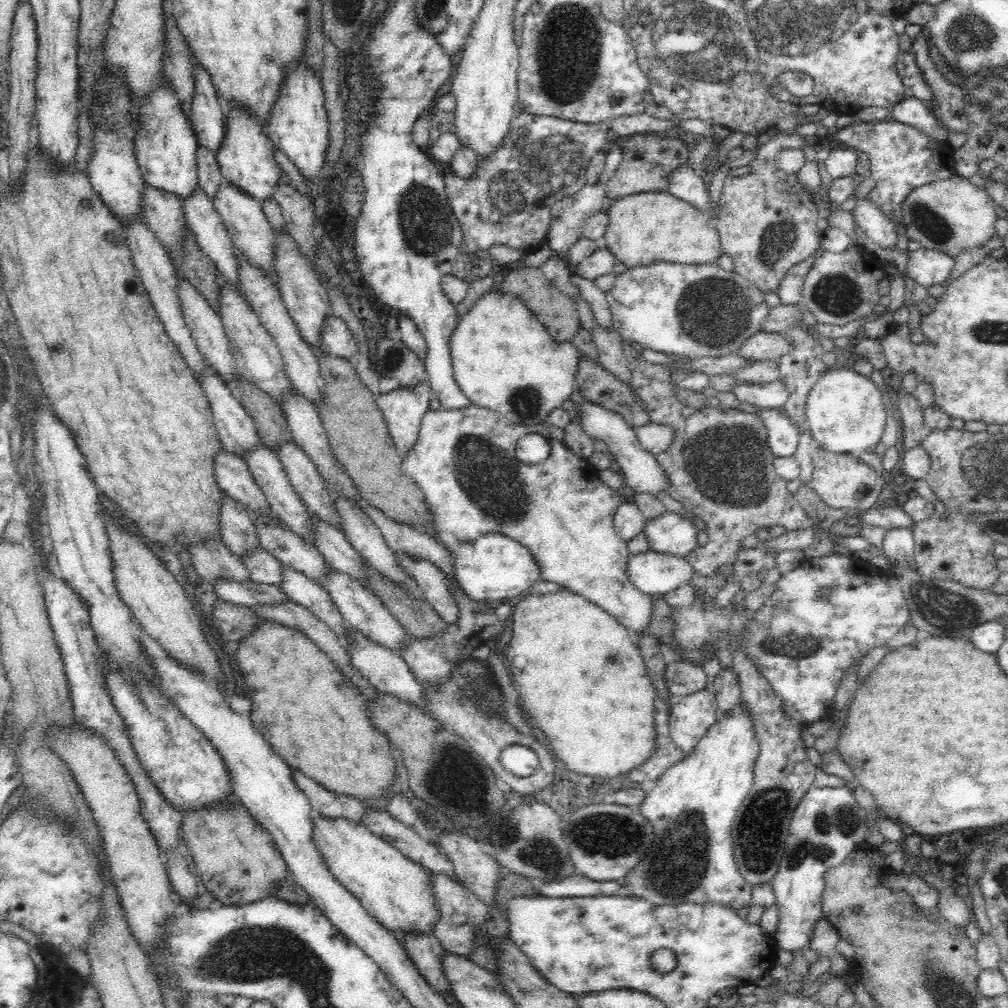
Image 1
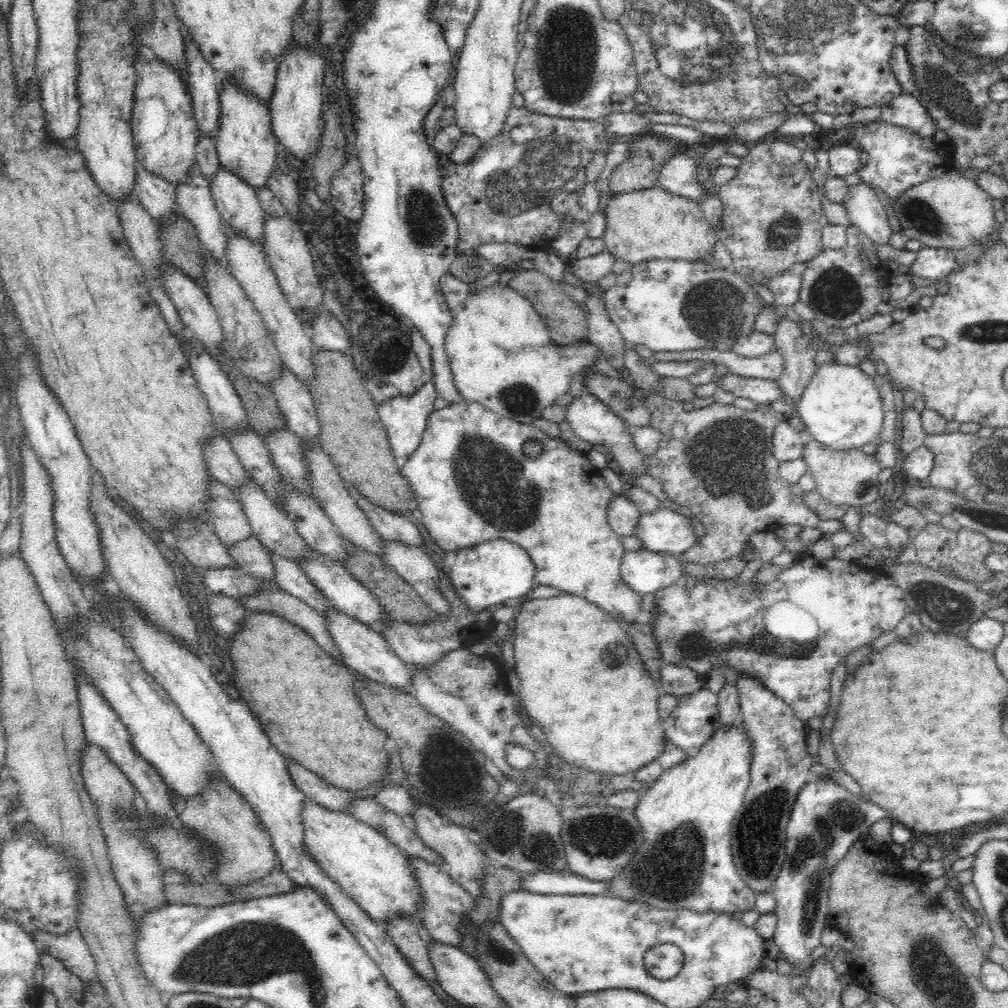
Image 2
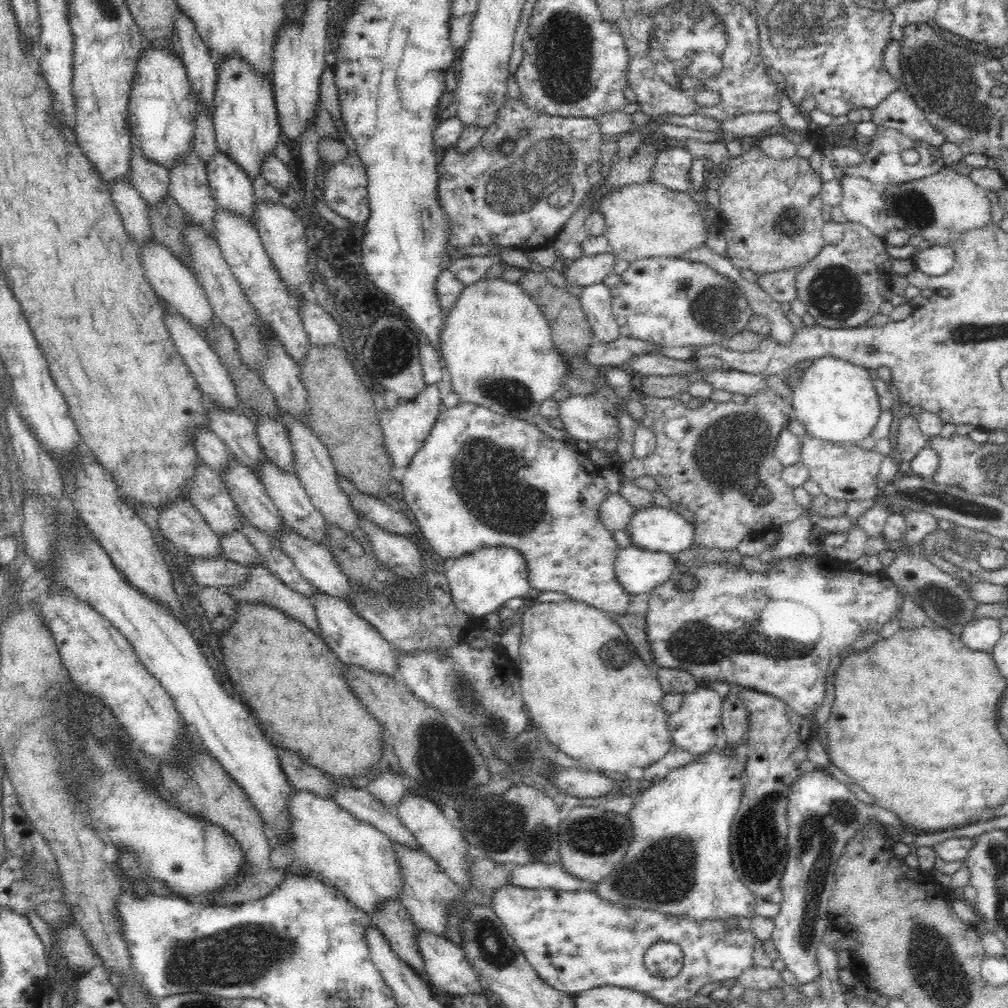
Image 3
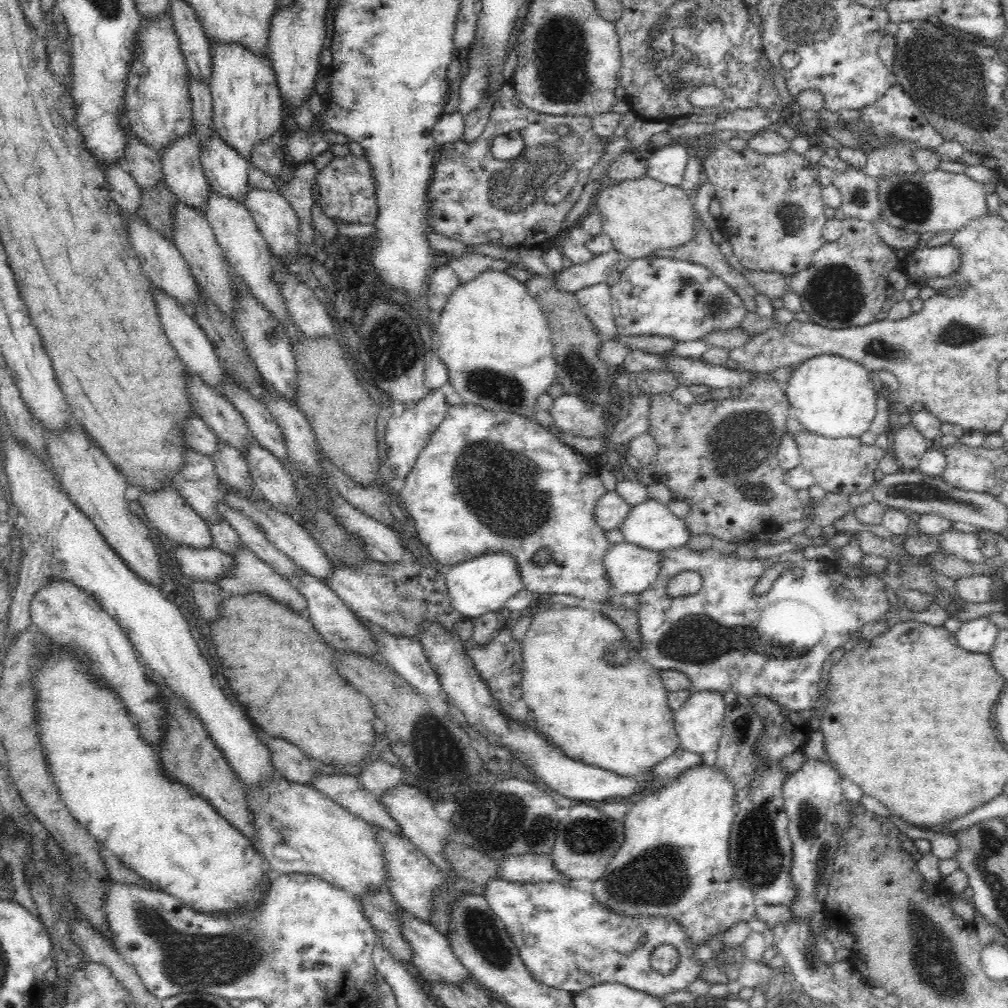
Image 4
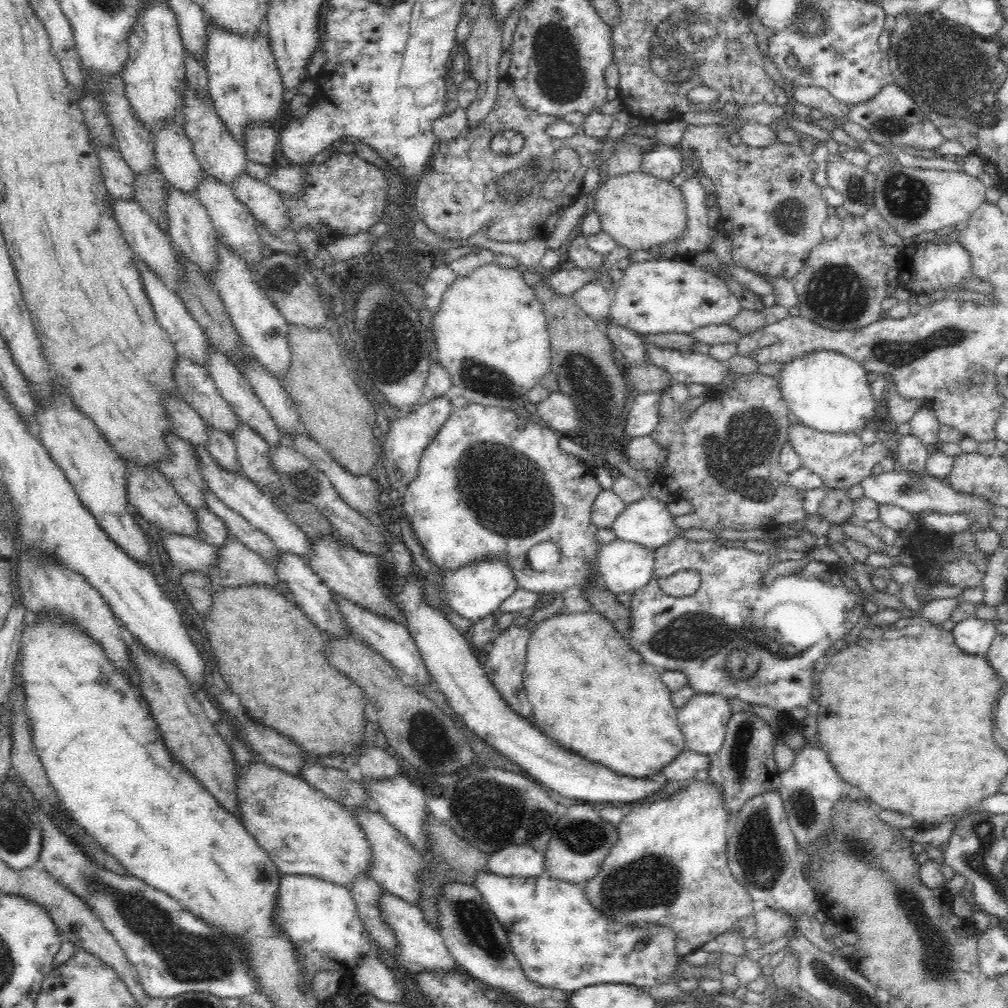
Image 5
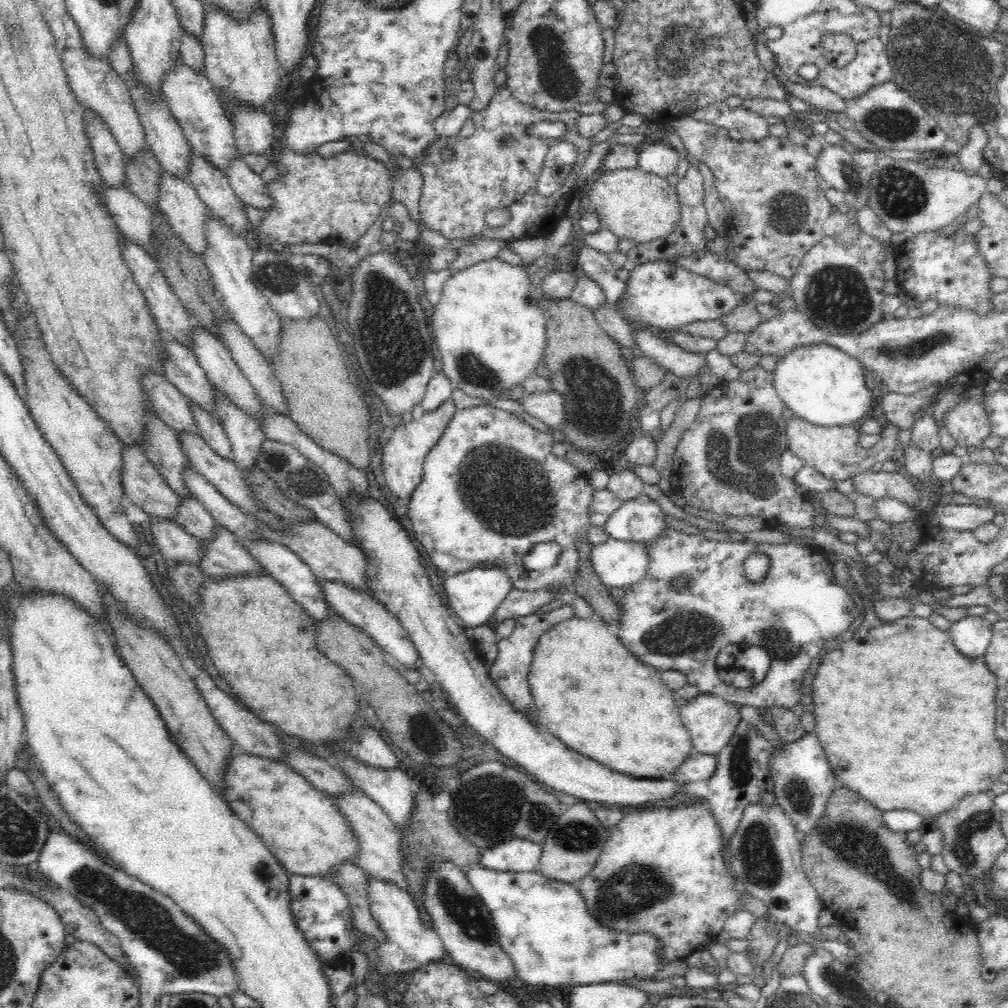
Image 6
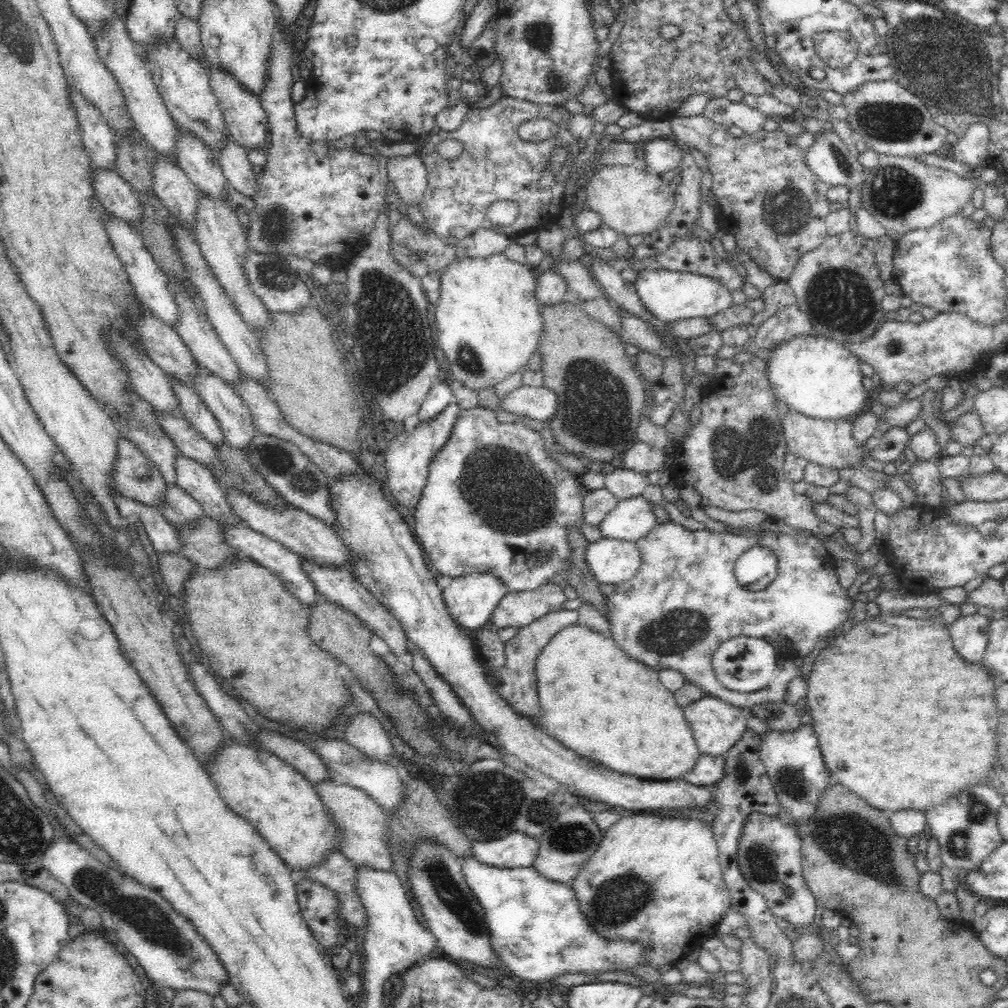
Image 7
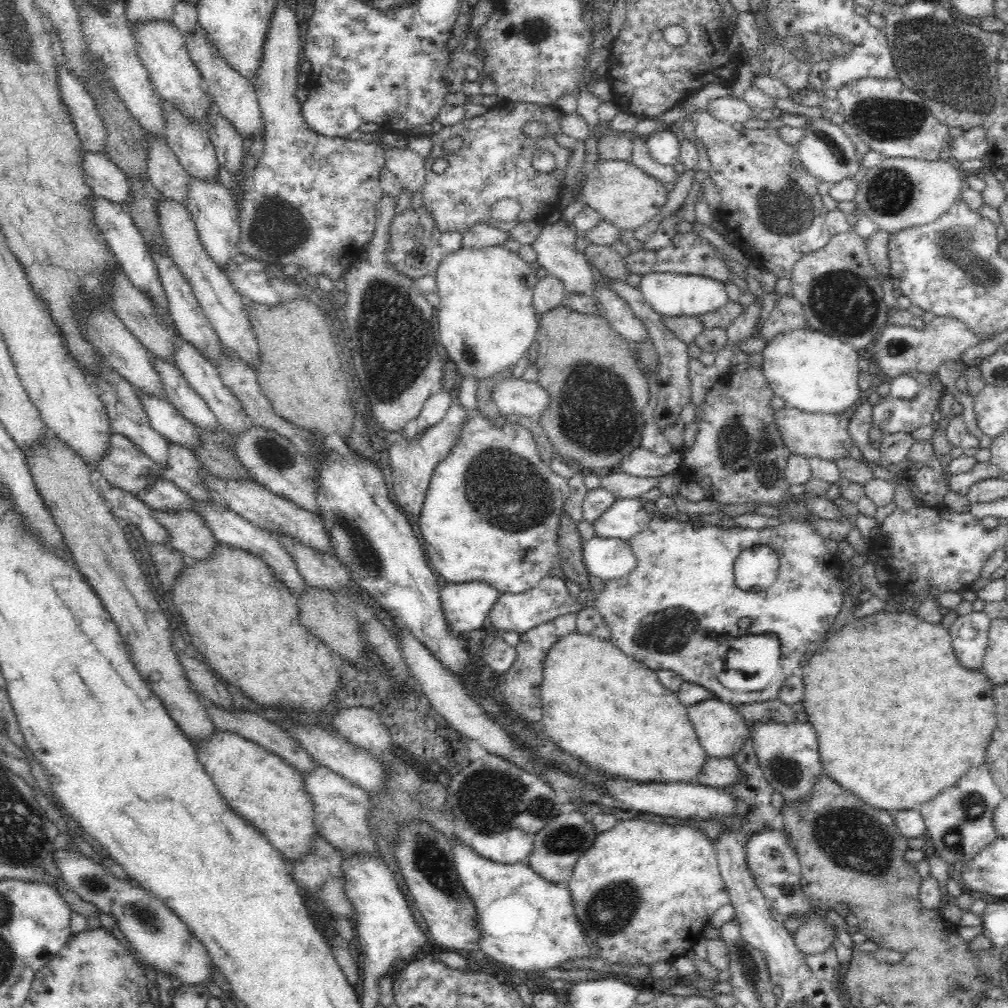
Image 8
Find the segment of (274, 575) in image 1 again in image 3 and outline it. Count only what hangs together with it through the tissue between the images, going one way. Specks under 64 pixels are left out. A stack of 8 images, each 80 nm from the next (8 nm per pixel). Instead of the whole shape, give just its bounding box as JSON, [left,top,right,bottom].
[219,531,266,568]

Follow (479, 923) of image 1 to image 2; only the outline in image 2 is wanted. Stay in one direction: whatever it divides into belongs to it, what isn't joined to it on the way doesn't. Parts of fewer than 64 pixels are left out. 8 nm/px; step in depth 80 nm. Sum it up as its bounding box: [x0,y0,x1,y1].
[409,857,476,948]

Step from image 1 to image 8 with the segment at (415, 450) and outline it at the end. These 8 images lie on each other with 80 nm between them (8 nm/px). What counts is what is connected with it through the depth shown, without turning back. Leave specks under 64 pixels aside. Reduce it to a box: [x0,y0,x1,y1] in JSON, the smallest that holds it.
[419,409,570,594]

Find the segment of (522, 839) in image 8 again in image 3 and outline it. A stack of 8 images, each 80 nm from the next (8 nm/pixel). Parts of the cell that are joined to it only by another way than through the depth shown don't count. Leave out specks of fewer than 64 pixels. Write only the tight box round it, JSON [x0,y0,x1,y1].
[509,861,596,891]

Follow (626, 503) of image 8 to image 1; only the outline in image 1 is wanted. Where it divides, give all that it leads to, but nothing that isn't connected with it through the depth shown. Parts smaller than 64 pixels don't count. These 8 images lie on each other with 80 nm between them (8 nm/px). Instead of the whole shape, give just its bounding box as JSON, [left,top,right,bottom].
[643,511,698,558]

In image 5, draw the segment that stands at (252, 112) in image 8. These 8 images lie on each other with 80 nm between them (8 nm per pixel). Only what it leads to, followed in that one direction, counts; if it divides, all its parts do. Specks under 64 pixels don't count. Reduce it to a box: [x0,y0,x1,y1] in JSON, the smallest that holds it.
[243,126,278,171]

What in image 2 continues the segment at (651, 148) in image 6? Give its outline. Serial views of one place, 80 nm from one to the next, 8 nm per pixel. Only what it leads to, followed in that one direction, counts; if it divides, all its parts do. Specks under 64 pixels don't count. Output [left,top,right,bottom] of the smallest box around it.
[658,150,707,204]

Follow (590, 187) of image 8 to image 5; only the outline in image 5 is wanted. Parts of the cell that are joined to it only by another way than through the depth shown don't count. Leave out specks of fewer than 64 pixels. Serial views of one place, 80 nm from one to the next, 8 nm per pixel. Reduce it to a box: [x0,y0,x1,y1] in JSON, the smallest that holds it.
[590,171,688,253]

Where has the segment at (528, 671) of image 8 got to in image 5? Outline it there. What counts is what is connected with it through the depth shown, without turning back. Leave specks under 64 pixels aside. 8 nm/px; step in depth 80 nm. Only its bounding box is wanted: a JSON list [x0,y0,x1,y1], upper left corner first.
[480,616,536,718]

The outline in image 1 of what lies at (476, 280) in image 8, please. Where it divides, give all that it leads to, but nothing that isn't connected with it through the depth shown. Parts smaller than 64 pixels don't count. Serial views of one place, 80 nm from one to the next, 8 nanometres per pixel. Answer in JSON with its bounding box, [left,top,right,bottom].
[450,290,581,427]

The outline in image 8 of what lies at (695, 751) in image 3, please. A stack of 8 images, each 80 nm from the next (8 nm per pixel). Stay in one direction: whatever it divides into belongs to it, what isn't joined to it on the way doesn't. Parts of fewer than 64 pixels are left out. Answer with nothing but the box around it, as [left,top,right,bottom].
[686,698,751,757]

